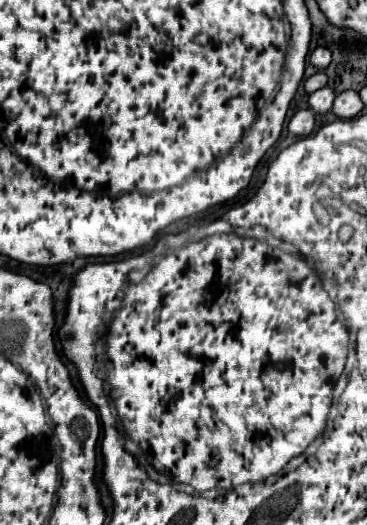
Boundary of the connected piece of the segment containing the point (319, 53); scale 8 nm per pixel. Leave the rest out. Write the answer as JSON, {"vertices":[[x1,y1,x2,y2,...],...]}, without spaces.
{"vertices":[[316,47,316,49,312,51,312,55,310,55,310,63,312,63,314,67,320,67,320,69,328,67,328,65,330,65,330,59,332,59,332,55,330,55,330,51,328,51,326,47]]}

